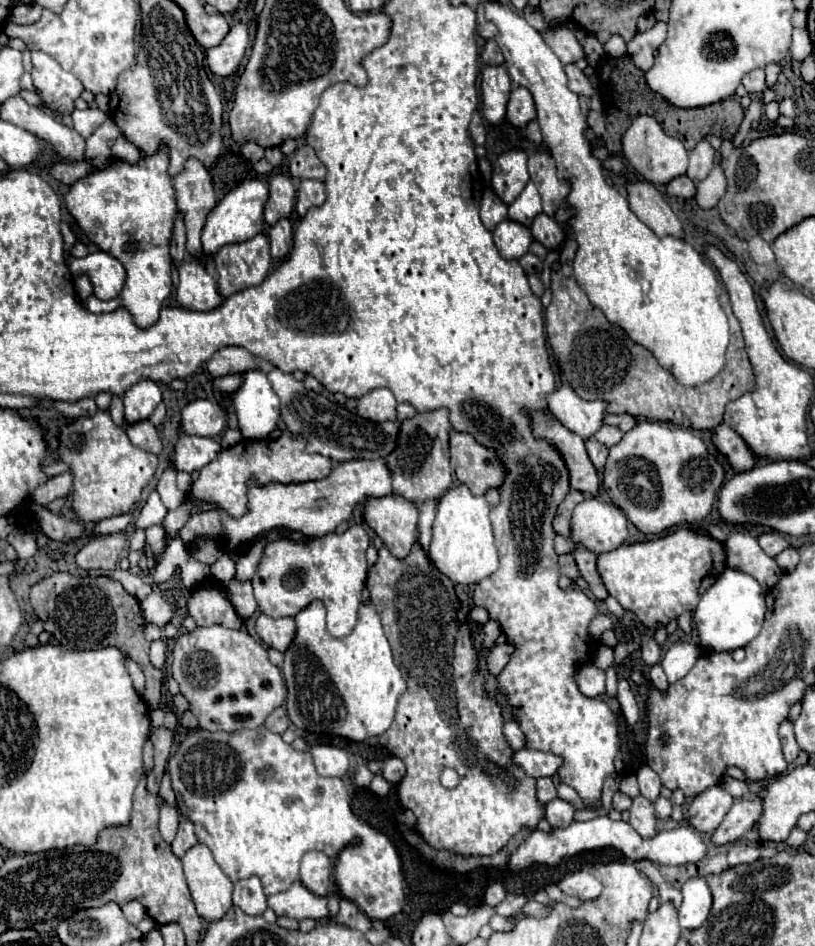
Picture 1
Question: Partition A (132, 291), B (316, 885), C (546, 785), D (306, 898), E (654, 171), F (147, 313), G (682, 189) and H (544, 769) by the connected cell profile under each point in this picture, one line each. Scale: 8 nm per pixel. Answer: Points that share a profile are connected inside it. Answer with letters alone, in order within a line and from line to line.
A F
B
C
D
E
G
H

